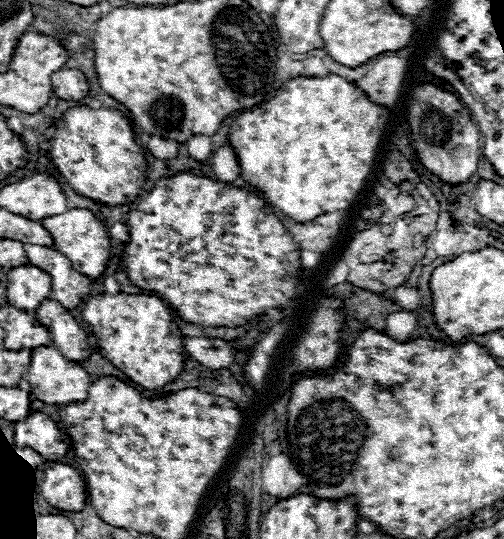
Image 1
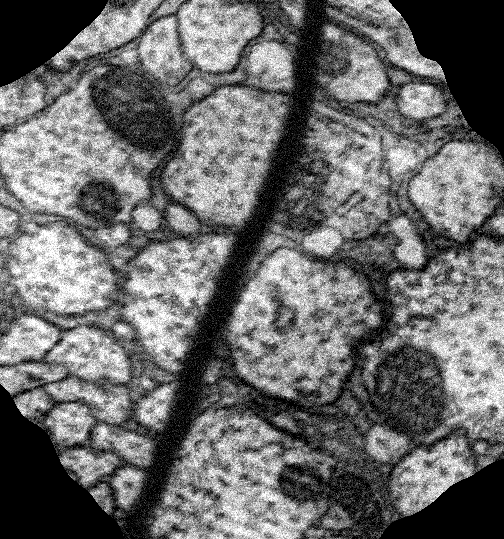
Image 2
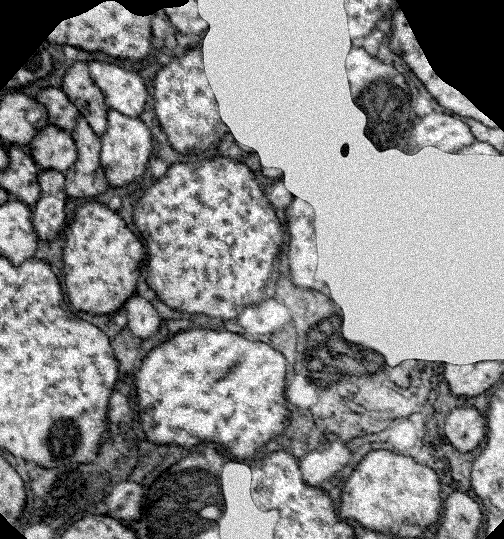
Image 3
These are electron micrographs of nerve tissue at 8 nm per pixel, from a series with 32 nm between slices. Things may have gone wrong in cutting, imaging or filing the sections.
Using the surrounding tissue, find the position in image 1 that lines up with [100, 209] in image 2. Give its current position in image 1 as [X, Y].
[163, 120]

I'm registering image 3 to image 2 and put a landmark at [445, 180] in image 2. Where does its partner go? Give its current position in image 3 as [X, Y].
[396, 479]

